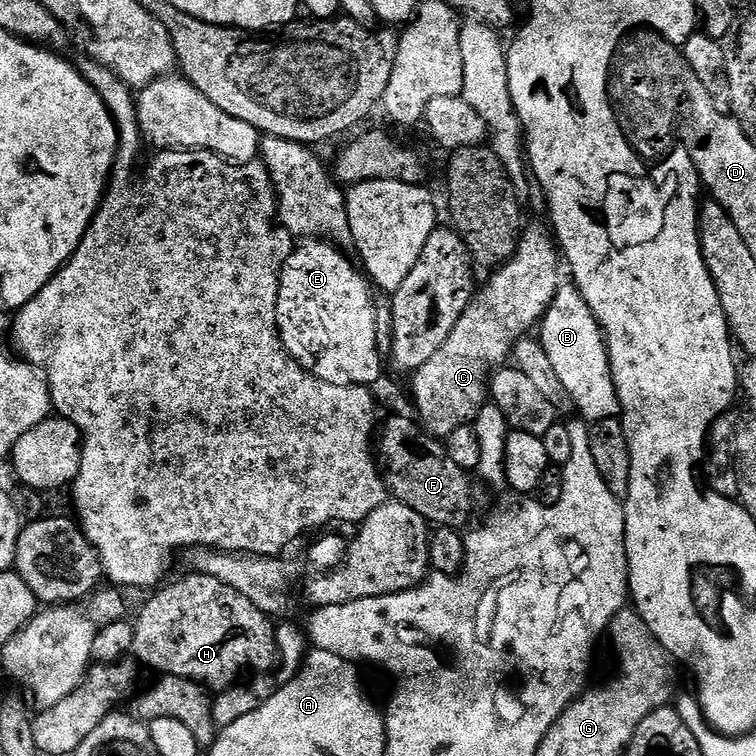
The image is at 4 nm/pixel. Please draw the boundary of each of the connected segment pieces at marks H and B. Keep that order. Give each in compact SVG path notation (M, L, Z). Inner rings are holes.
M193 574L177 584L165 583L149 596L152 597L145 602L140 617L134 620L134 656L141 665L149 664L164 676L180 676L184 680L193 680L208 690L230 688L249 674L266 674L262 672L277 667L278 649L273 621L265 612L258 610L258 606L254 606L250 598L242 598L238 590L230 590L226 582Z
M561 283L554 302L540 323L541 330L538 338L554 365L561 389L568 393L573 405L576 404L581 414L579 417L586 422L592 416L599 420L615 419L622 409L609 366L603 329L573 283Z

